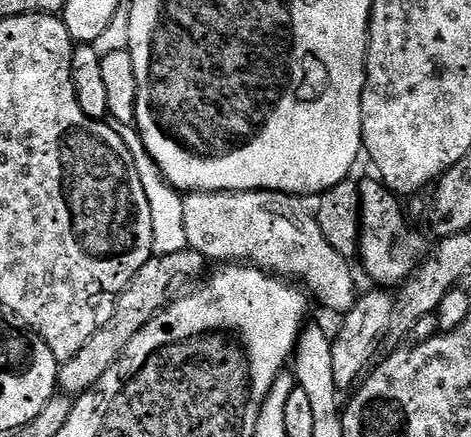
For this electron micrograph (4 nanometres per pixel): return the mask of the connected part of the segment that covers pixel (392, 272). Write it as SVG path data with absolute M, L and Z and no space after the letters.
M381 181L362 182L358 187L360 192L360 208L362 209L362 235L360 236L360 263L366 269L368 277L374 281L373 285L378 288L390 288L386 286L401 287L407 278L417 269L419 263L423 261L424 255L427 253L426 242L418 234L413 234L406 227L406 218L402 215L402 206L399 195L393 194L389 188L382 185Z

